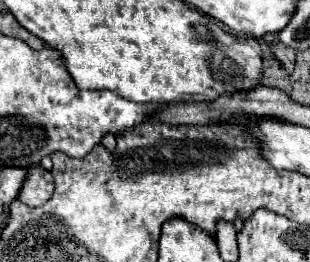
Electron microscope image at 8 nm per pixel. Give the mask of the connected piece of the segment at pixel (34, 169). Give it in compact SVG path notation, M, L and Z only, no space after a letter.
M32 164L26 168L26 180L20 188L18 200L24 202L30 208L42 206L54 192L54 180L52 174L42 168L40 164Z

